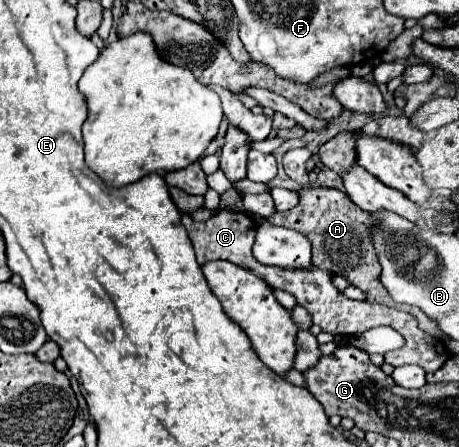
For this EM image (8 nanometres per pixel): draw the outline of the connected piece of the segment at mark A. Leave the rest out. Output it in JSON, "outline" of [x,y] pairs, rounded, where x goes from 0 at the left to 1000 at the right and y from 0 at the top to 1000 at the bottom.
{"outline":[[[662,421],[654,425],[654,438],[658,447],[649,465],[636,465],[627,474],[606,474],[584,492],[593,501],[623,506],[671,528],[671,537],[680,541],[680,591],[684,595],[710,600],[736,617],[749,617],[771,640],[793,649],[806,676],[863,685],[863,676],[850,667],[841,644],[824,631],[832,600],[828,600],[824,568],[810,546],[810,515],[819,506],[810,483],[797,474],[784,474],[784,501],[780,501],[780,461],[745,425]]]}

